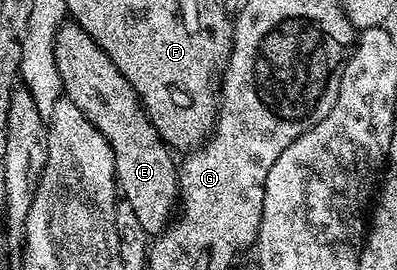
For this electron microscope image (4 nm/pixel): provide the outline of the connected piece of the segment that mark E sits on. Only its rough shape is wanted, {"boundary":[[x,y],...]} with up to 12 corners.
{"boundary":[[75,23],[56,32],[63,96],[110,143],[149,235],[178,209],[178,165],[140,96]]}

